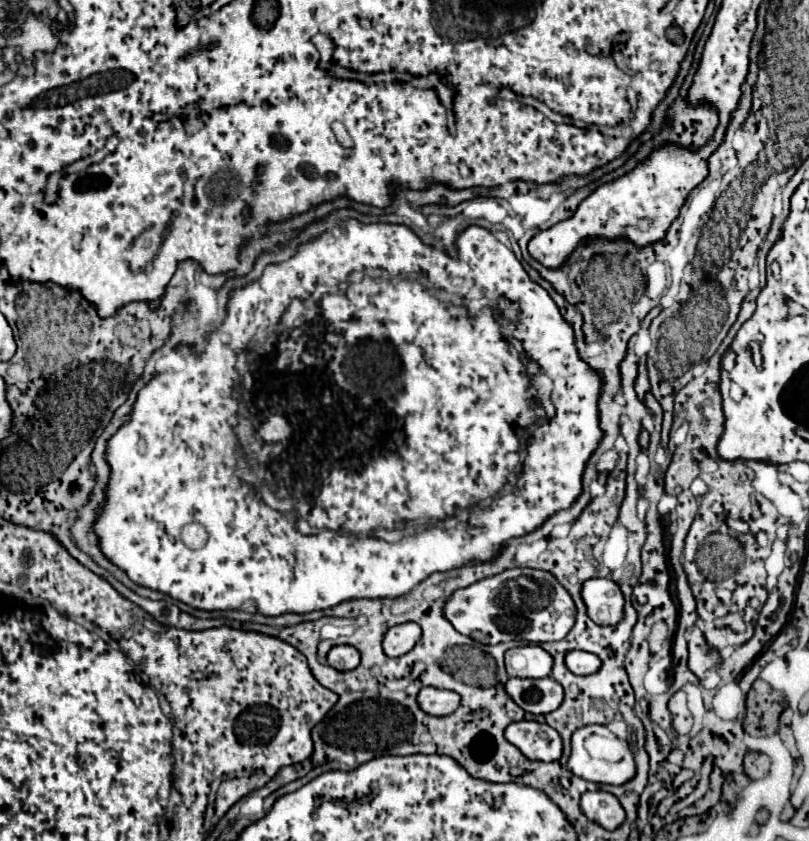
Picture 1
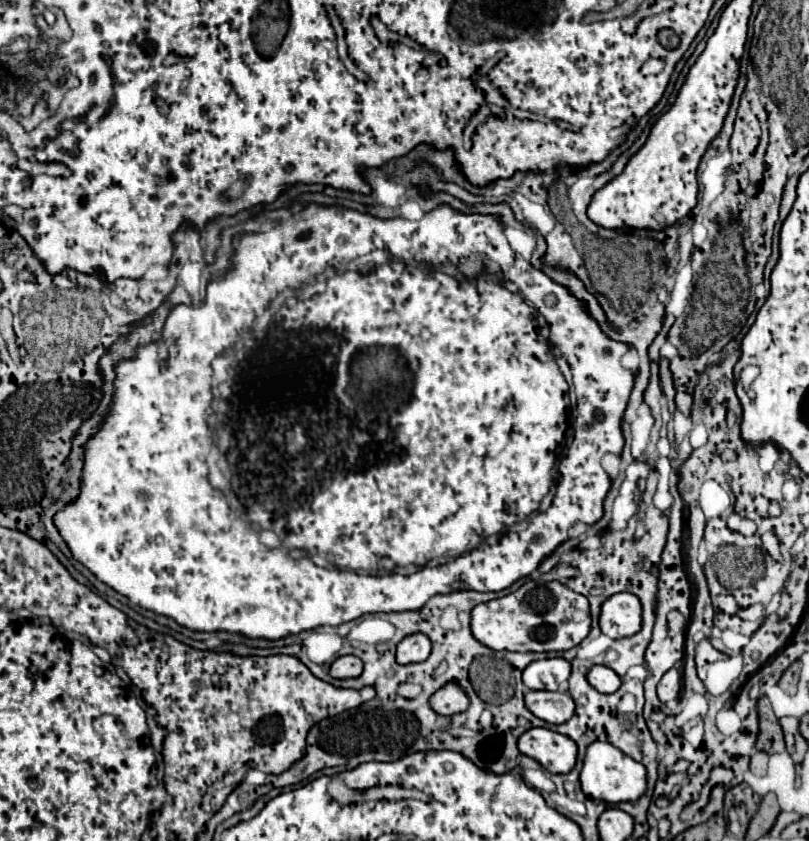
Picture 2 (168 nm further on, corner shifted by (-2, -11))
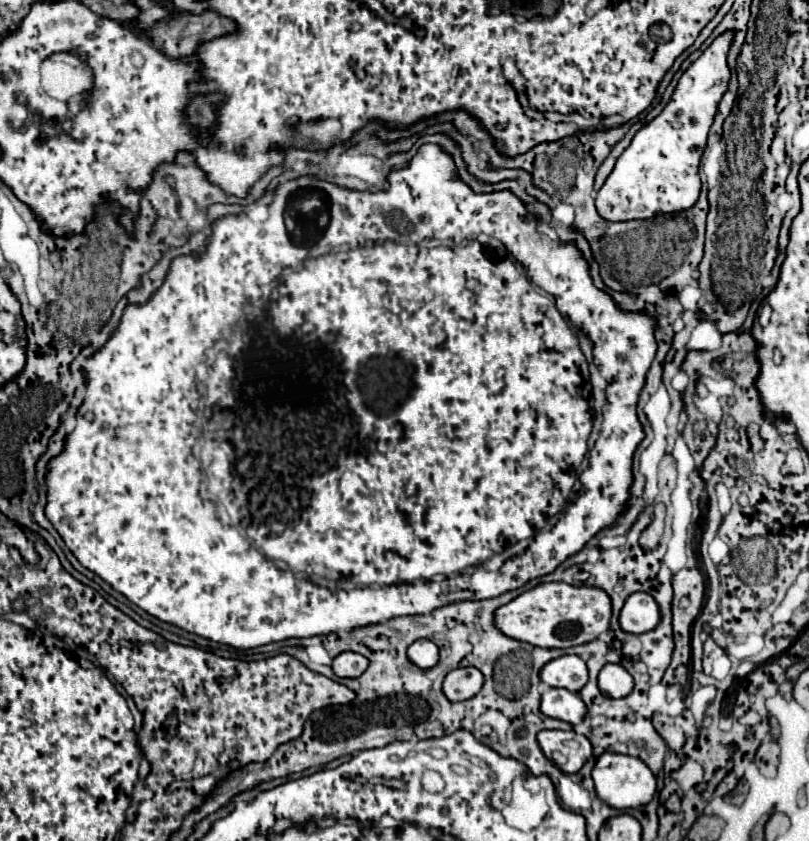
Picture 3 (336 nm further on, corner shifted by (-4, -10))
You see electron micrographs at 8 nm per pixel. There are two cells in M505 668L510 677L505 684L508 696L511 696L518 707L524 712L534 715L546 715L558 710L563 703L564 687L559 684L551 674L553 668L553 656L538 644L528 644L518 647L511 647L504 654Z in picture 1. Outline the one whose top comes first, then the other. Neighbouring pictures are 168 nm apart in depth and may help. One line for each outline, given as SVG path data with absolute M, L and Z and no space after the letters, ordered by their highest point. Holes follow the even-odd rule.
M538 644L511 647L504 654L509 677L545 678L551 674L553 656Z
M552 676L537 679L510 677L505 689L518 707L534 715L558 710L564 699L564 687Z

